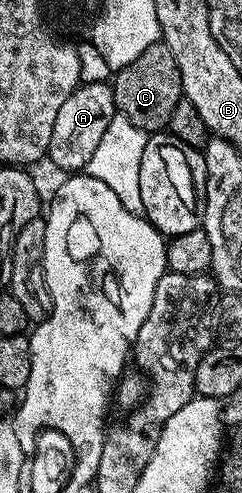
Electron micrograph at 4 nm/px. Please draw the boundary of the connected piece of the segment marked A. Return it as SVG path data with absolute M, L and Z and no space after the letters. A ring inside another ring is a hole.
M83 81L78 89L72 92L72 96L64 100L60 112L56 115L56 124L52 127L48 162L58 170L66 170L65 172L85 171L115 113L113 85L109 81Z

